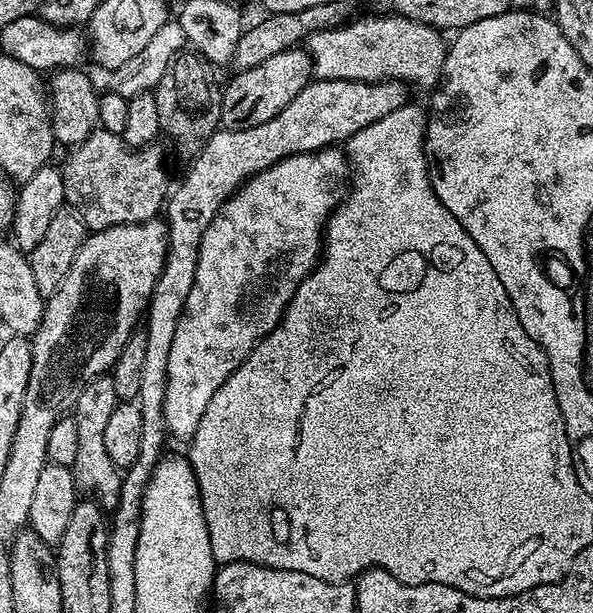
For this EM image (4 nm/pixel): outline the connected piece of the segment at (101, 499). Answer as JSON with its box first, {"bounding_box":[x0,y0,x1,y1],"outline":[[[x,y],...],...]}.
{"bounding_box":[72,376,122,511],"outline":[[[99,376],[87,381],[86,387],[74,401],[72,417],[76,424],[76,460],[73,464],[74,480],[83,495],[93,496],[103,511],[113,511],[118,504],[122,491],[122,474],[116,464],[108,457],[104,445],[104,432],[112,412],[118,406],[116,388],[112,388],[112,380],[108,376]]]}

